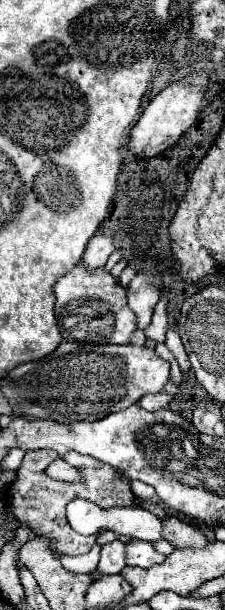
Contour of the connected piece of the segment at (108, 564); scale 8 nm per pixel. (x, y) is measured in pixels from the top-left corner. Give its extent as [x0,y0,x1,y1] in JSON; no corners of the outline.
[93,541,125,581]

